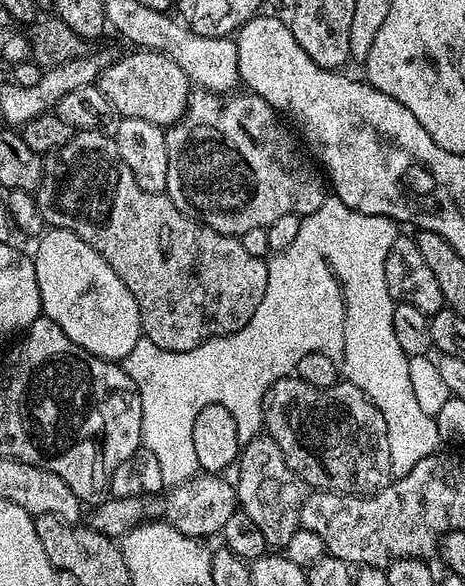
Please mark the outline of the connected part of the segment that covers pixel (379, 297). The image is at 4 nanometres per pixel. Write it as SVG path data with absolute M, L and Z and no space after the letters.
M334 196L324 197L321 208L317 208L317 212L308 214L303 218L301 232L297 232L297 240L293 240L293 244L289 244L289 248L270 255L267 272L267 291L261 300L261 304L257 304L257 312L253 312L253 320L249 320L249 324L245 324L245 328L241 328L232 334L227 334L224 338L210 338L207 342L203 342L189 352L162 350L157 348L157 344L153 344L153 340L140 336L137 344L133 344L133 352L129 352L129 356L122 359L121 365L123 371L130 376L133 384L137 384L139 389L141 412L143 413L141 416L142 445L149 452L153 452L153 456L157 456L157 460L160 461L164 487L180 486L183 482L188 482L200 473L199 465L197 464L197 452L193 448L193 420L197 420L197 412L201 412L201 408L205 408L209 404L221 404L225 408L229 408L229 412L233 412L233 420L239 422L240 439L250 440L260 437L261 431L265 426L263 408L267 390L277 380L294 375L295 365L301 360L301 356L309 356L309 352L325 352L325 356L329 356L329 360L333 360L337 364L340 375L346 381L352 382L363 394L366 394L371 399L372 404L379 409L381 416L385 416L387 435L389 436L389 460L391 461L392 475L408 474L413 468L413 464L421 464L421 460L425 460L425 456L436 453L440 449L441 439L435 419L432 415L426 414L417 405L417 396L413 396L413 384L409 384L408 357L405 352L401 352L401 344L397 344L397 336L393 333L393 308L396 301L391 297L389 288L385 284L385 256L396 237L397 226L390 218L357 212L353 208L346 206L340 198Z

